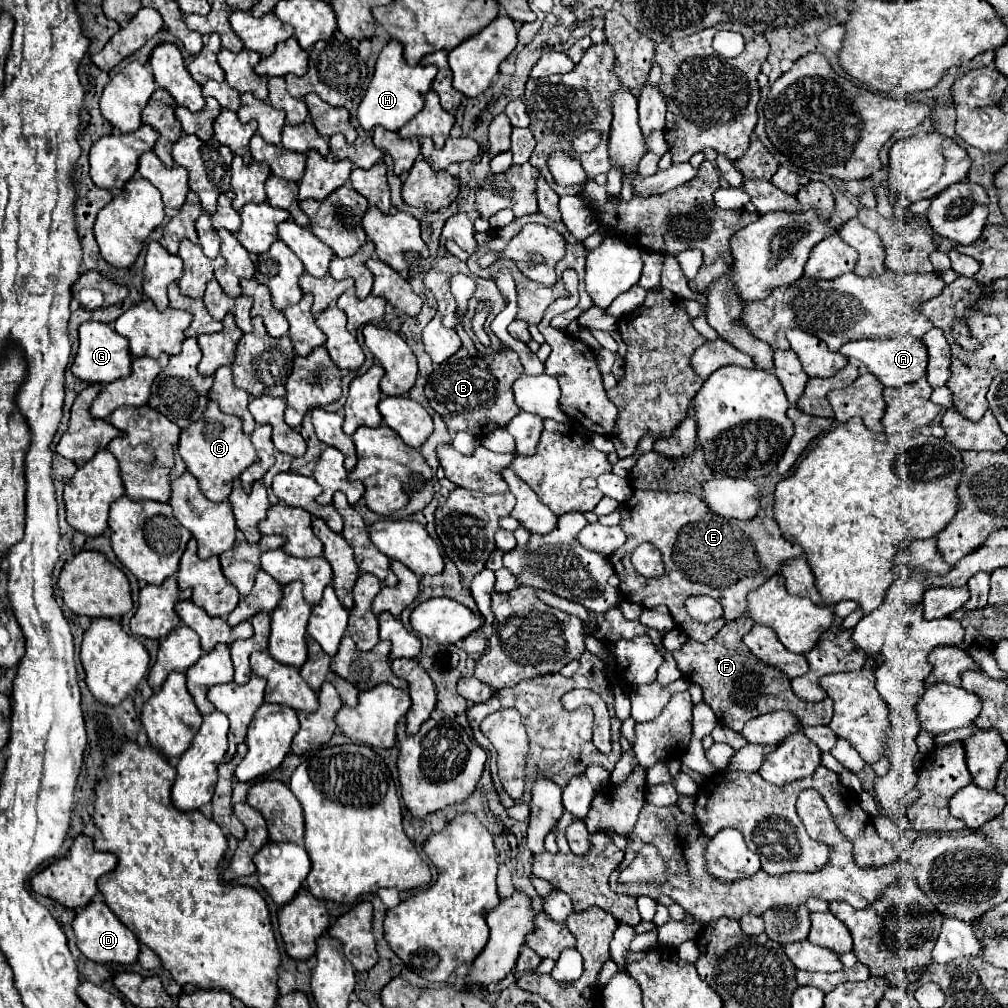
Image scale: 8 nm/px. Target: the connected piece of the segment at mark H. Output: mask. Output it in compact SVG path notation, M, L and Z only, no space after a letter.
M389 41L383 51L379 53L375 75L371 79L371 85L357 109L357 121L365 131L373 131L375 127L385 127L387 131L399 131L411 117L415 117L423 109L425 93L431 89L431 83L437 75L435 65L427 67L409 67L403 59L403 47L399 41Z

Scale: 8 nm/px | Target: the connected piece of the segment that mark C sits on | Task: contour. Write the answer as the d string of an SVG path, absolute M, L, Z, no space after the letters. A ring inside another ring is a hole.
M209 401L203 417L181 431L179 455L183 457L187 469L199 481L203 495L219 503L229 499L229 493L233 489L233 479L239 477L253 463L255 449L249 435L241 431L241 419L235 415L225 415L215 401Z

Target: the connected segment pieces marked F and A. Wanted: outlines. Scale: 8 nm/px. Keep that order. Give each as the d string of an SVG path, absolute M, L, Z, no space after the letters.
M741 617L727 623L707 643L697 643L689 639L681 649L673 653L677 669L683 673L685 679L697 683L703 689L703 701L713 709L719 723L731 727L737 733L741 733L745 721L749 721L751 717L759 717L763 713L779 709L795 713L803 721L803 725L829 725L833 717L833 701L827 697L821 701L821 707L813 707L813 703L795 697L795 693L791 691L789 677L783 671L755 657L743 643L743 635L751 627L753 621L749 617Z
M899 335L895 339L863 339L851 341L839 349L839 353L851 361L857 361L869 369L885 387L903 387L925 375L927 369L927 349L921 343L922 337Z

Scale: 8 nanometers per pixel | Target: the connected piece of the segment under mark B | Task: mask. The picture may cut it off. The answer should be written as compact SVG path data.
M459 323L455 331L461 337L461 349L433 369L425 385L425 395L429 405L443 417L451 431L469 431L477 437L485 437L487 433L505 427L519 413L511 385L515 377L523 373L523 365L511 347L503 347L493 355L481 355L463 323Z

